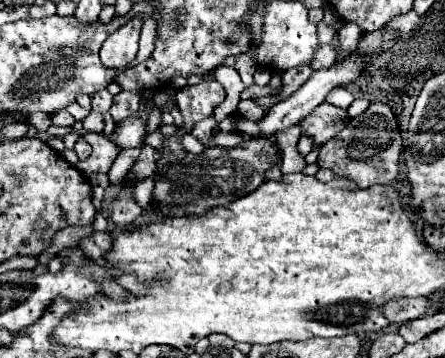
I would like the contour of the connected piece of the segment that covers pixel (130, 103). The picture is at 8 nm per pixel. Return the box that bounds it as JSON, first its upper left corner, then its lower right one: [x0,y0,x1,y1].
[109,91,141,125]

